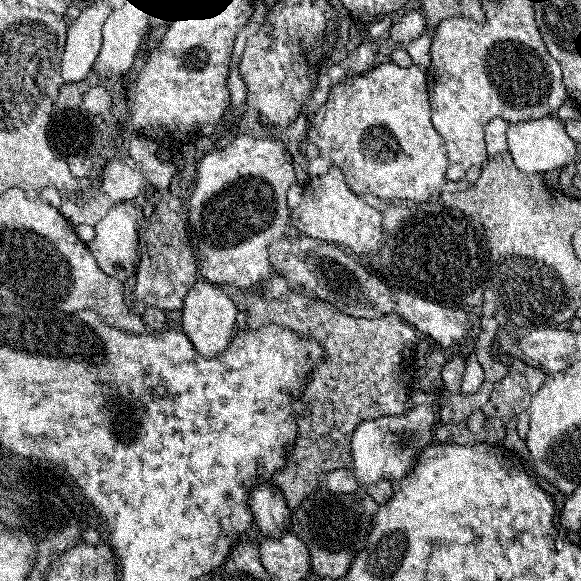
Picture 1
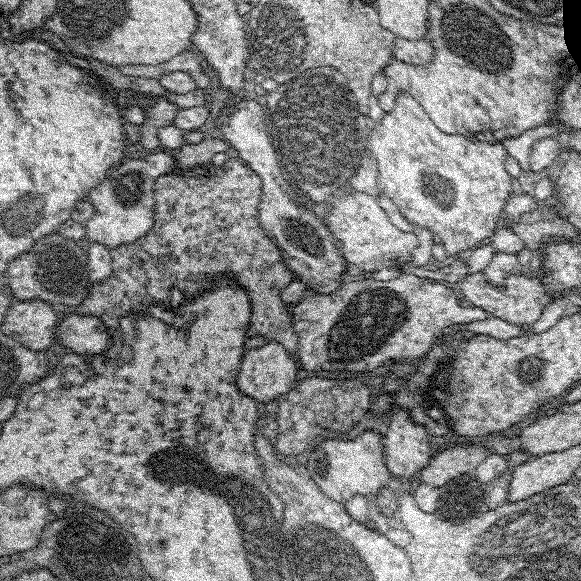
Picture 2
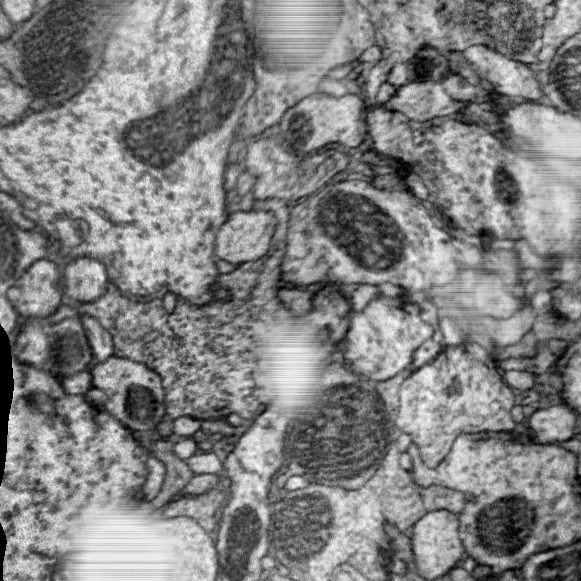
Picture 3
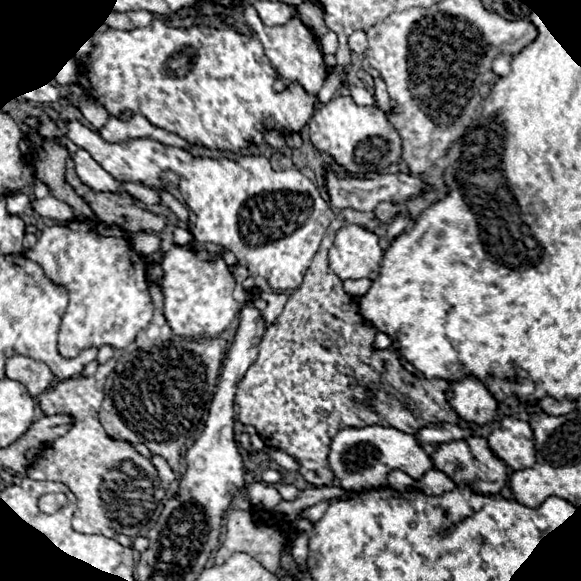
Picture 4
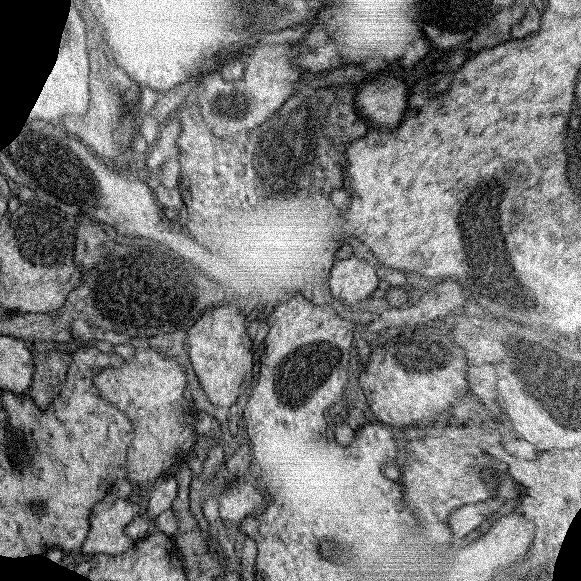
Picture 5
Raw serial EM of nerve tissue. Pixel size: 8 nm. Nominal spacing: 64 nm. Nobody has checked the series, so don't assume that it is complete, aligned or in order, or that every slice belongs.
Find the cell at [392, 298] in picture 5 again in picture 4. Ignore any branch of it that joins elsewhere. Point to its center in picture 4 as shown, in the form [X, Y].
[385, 212]

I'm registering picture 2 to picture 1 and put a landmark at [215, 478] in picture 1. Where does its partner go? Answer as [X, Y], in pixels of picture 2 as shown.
[114, 387]

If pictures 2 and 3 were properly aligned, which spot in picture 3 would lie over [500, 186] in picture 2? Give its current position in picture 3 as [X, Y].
[504, 393]

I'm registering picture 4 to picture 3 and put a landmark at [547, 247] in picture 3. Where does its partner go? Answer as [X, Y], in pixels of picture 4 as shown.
[103, 90]

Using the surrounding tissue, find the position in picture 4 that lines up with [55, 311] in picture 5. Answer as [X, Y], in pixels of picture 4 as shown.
[82, 423]

